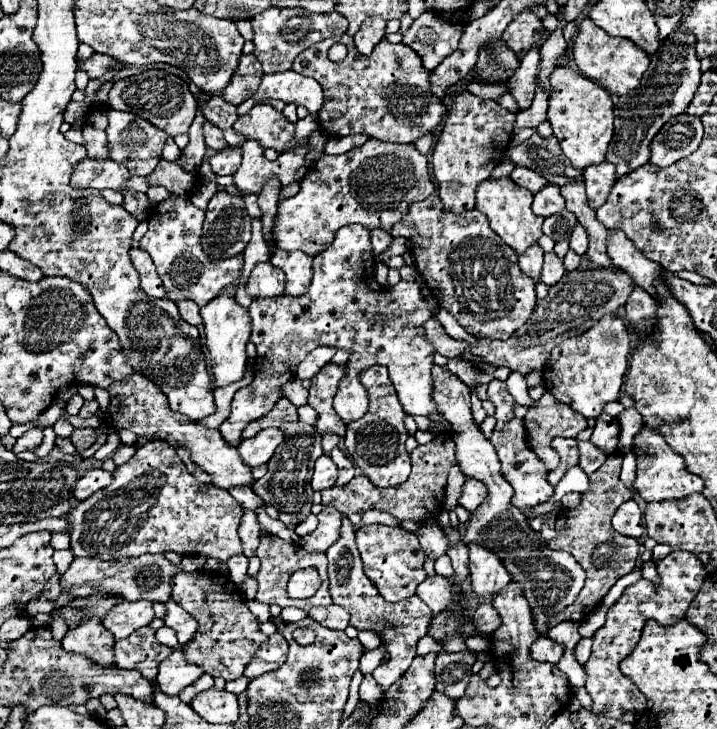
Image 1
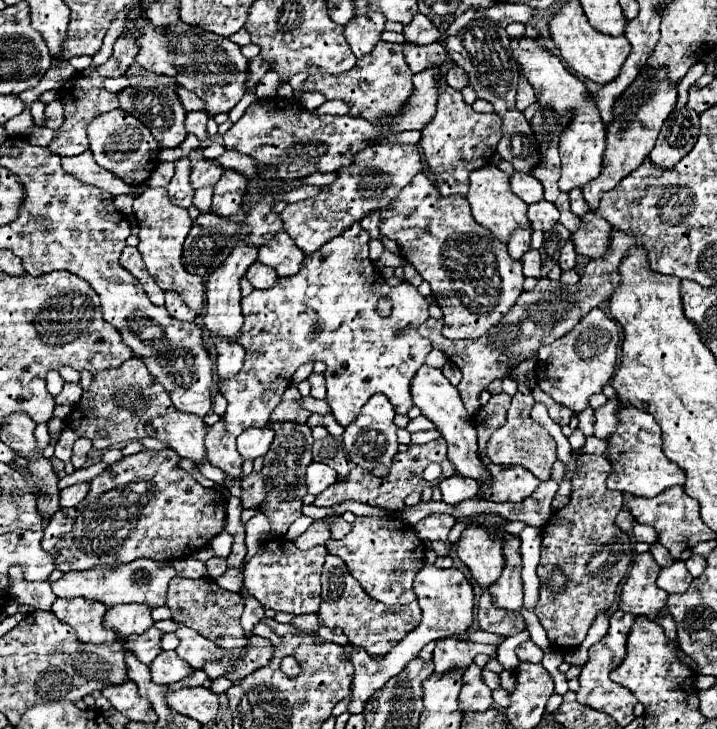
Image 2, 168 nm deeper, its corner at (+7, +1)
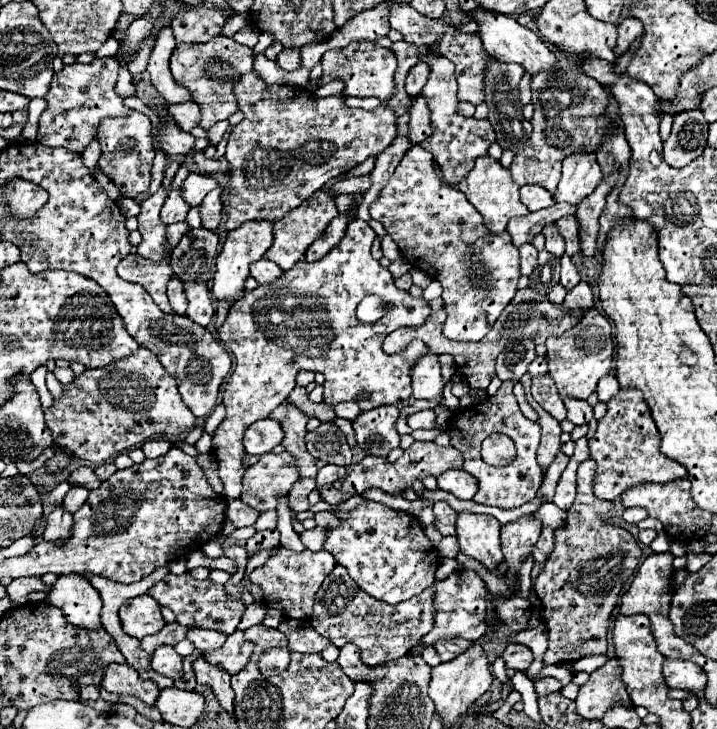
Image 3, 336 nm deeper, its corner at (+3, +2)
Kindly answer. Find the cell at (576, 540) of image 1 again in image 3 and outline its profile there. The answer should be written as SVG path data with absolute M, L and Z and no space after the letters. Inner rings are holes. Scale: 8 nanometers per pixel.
M591 458L579 464L579 468L577 468L577 496L575 496L575 502L571 504L571 508L567 510L567 526L563 530L555 530L555 550L535 580L535 592L543 604L543 618L545 618L547 632L549 632L549 648L543 654L543 666L575 662L585 656L607 652L609 616L615 610L615 606L619 604L619 596L621 596L621 592L625 592L629 578L633 576L633 572L639 564L639 558L641 558L641 548L627 530L603 522L601 516L609 516L611 502L599 500L593 494L595 468L597 466L595 466L595 462L591 462Z

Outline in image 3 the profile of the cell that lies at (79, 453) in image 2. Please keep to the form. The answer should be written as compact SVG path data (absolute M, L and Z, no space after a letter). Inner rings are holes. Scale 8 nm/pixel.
M81 466L81 468L77 468L77 470L73 470L73 474L71 474L71 478L69 478L75 486L83 486L83 488L87 488L87 490L95 490L97 486L101 486L101 480L95 476L95 472L91 470L91 468L87 468L87 466Z

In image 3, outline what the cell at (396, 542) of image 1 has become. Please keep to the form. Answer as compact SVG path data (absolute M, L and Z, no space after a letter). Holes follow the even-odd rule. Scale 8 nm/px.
M365 502L349 510L347 520L327 530L323 548L333 554L337 564L347 568L349 576L363 592L387 604L399 604L433 586L439 566L439 552L423 534L419 520L377 502Z

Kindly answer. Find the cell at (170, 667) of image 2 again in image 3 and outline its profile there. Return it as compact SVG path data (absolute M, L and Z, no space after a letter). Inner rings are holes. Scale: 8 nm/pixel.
M159 646L151 654L151 666L155 672L173 680L183 676L183 658L171 646Z

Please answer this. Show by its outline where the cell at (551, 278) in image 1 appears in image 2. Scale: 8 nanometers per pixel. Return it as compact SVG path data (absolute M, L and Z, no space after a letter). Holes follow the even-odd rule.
M535 249L527 251L527 253L523 255L521 263L523 263L523 275L525 275L525 277L541 279L541 255L539 255L539 251L535 251Z

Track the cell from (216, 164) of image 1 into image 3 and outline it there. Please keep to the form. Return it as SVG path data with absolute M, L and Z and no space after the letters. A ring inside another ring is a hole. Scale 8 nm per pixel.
M189 174L185 184L183 184L183 198L189 206L201 206L203 198L207 196L207 192L211 192L213 188L217 188L217 180L211 176L203 176L203 174Z

